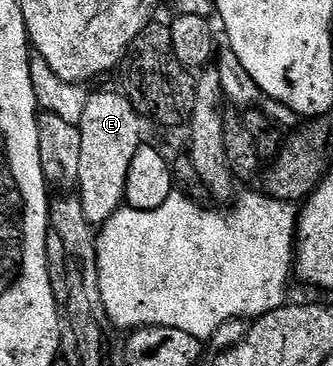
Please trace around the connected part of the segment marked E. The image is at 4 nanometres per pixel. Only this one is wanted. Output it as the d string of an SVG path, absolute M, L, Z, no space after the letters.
M93 92L89 96L79 123L82 135L82 164L78 167L78 196L82 211L86 211L88 224L93 227L104 225L125 204L126 175L142 144L140 124L140 114L128 102L123 92Z

